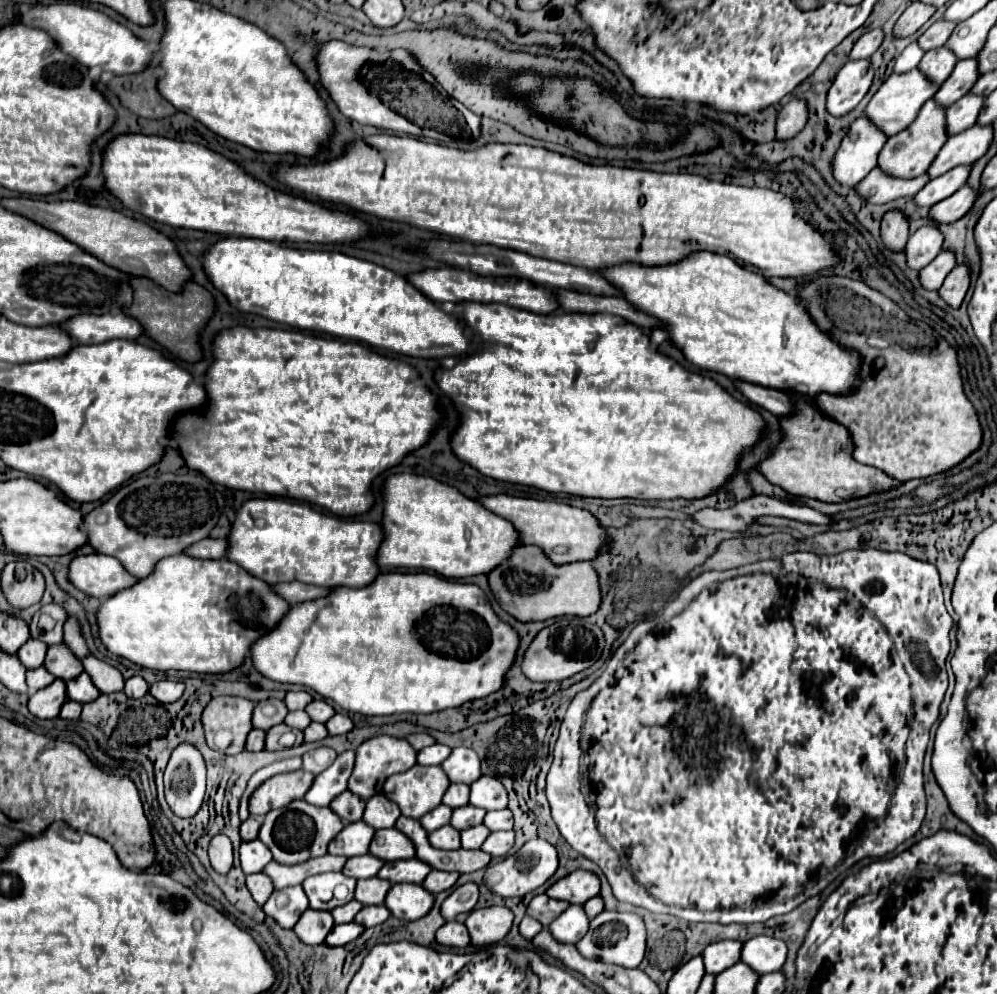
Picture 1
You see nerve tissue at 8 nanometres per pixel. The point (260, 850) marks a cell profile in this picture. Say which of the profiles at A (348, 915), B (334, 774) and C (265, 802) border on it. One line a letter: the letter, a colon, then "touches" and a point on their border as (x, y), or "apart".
A: apart
B: apart
C: apart

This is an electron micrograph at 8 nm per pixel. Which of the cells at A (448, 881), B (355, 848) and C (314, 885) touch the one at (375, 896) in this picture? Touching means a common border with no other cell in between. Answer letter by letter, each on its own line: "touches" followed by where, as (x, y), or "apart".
A: apart
B: apart
C: touches (354, 889)

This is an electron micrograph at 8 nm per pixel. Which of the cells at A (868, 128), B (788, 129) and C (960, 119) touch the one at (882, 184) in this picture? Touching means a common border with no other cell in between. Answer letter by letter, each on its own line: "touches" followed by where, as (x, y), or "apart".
A: touches (866, 175)
B: apart
C: apart

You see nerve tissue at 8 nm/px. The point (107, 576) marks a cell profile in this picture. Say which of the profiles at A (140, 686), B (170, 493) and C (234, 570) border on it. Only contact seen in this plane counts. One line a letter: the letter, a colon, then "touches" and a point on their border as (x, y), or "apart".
A: apart
B: touches (120, 562)
C: touches (121, 590)

